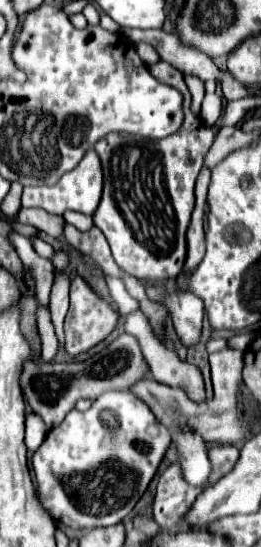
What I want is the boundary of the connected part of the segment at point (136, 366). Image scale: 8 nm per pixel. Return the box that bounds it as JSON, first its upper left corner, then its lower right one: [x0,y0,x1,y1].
[19,334,149,428]

